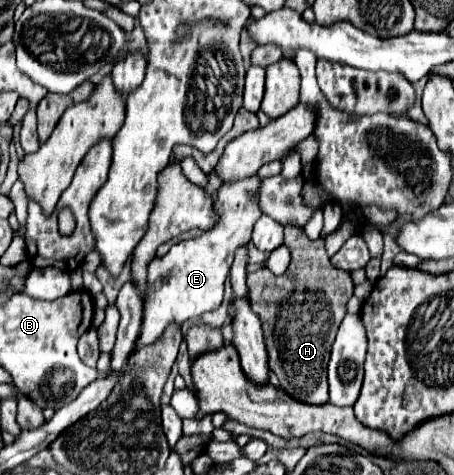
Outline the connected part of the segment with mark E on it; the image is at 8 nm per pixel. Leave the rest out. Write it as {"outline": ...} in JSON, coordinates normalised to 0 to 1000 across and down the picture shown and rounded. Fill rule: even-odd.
{"outline":[[[564,368],[533,381],[498,381],[476,411],[480,474],[471,474],[463,491],[383,516],[366,541],[344,541],[326,558],[326,625],[317,638],[317,676],[304,726],[339,722],[379,676],[405,684],[410,676],[441,672],[449,659],[485,646],[493,587],[507,575],[520,524],[551,507],[555,478],[577,453],[564,419],[568,394],[573,377]]]}

